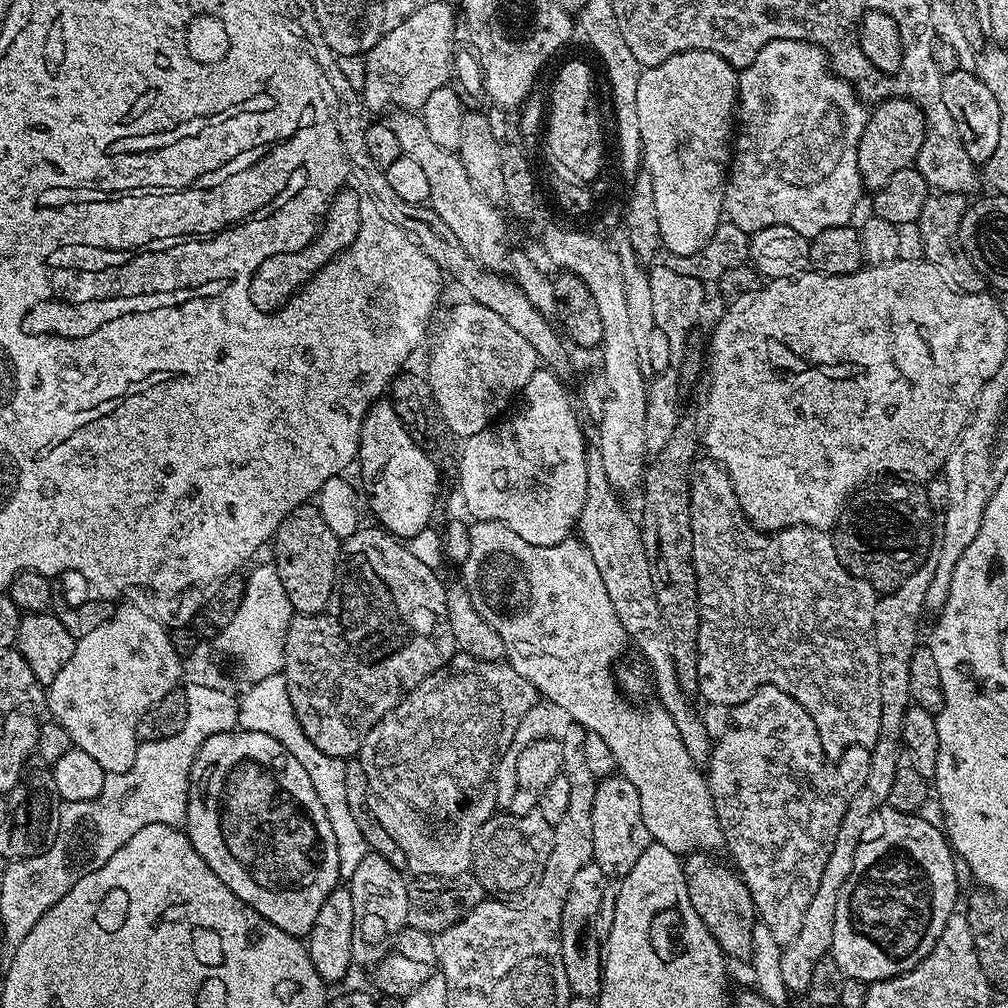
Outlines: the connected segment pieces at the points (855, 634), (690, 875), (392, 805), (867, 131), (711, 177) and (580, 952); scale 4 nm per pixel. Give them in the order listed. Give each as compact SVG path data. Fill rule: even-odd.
M701 455L693 460L692 470L688 474L690 482L690 502L692 503L692 529L694 530L694 570L698 578L698 598L700 599L700 625L698 626L698 692L704 695L703 698L709 704L721 704L729 710L736 705L746 702L746 698L750 698L750 694L754 694L763 684L773 684L782 690L786 690L786 694L790 694L793 698L806 710L806 714L810 714L810 718L814 718L814 726L818 730L818 734L822 738L822 746L829 760L835 762L839 760L840 755L850 746L857 744L858 746L866 746L872 748L874 742L878 738L878 722L882 718L882 674L880 673L880 655L878 650L873 647L872 643L872 592L869 591L865 584L857 583L856 580L849 579L849 576L841 572L839 564L836 562L836 556L833 556L831 544L824 536L820 536L817 532L810 532L808 529L792 529L791 532L781 528L778 532L771 534L761 532L759 528L755 528L753 524L746 518L746 514L742 510L742 506L738 506L738 498L734 494L734 486L730 482L730 478L726 474L723 464L719 464L717 460L711 460L708 455Z
M689 852L683 857L686 894L690 894L690 903L694 910L698 910L698 918L702 918L706 930L710 930L725 957L733 961L747 961L752 954L752 926L757 919L756 907L740 873L735 867L727 863L724 865L716 859L720 858L706 852Z
M457 654L443 668L438 668L426 678L422 678L422 682L418 682L418 686L414 686L414 690L406 693L398 702L398 706L394 706L394 710L387 712L374 726L374 730L370 730L370 734L366 734L366 742L360 747L358 759L366 770L372 812L378 818L378 822L382 822L382 826L386 826L386 834L390 834L390 838L394 838L394 842L398 842L398 846L402 846L402 854L406 854L408 863L407 871L413 872L411 874L413 877L457 876L471 869L476 835L479 834L480 827L494 815L498 808L496 793L492 785L496 764L500 760L500 755L510 746L510 742L514 738L514 730L518 730L518 722L522 722L522 718L526 718L526 714L537 702L538 693L535 686L526 682L526 678L522 678L522 674L518 674L518 670L514 670L506 662L475 660L472 656Z
M892 96L889 100L879 101L871 109L858 142L858 170L863 187L869 190L881 188L890 182L893 174L898 174L898 170L913 167L923 141L924 115L917 104L906 96Z
M680 52L658 66L644 68L638 82L638 126L643 167L654 182L660 239L674 256L694 254L722 223L726 165L734 140L734 113L738 108L738 72L713 52Z
M595 862L582 866L578 874L574 874L574 882L570 882L570 890L566 894L566 906L562 906L560 919L560 945L562 946L562 966L566 966L566 982L573 996L596 1000L604 985L604 941L610 934L610 926L614 922L614 906L616 905L616 888L613 881L603 873Z

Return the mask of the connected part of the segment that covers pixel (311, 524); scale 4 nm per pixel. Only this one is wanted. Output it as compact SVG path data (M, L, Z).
M315 503L300 504L278 526L274 543L271 545L278 578L286 589L286 598L290 598L293 613L315 616L323 612L336 585L336 561L340 559L341 541L326 526Z

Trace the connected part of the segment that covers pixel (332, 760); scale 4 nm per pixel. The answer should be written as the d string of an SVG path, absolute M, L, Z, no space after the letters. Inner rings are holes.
M283 674L262 678L247 685L248 693L240 700L239 727L246 732L270 734L282 746L289 748L306 766L306 774L310 774L310 782L314 786L314 794L318 794L318 802L322 802L322 810L326 810L326 818L330 818L330 827L334 830L334 842L338 846L338 870L341 881L351 881L354 870L358 870L358 862L368 855L370 849L366 838L362 838L362 830L358 830L358 822L354 822L354 814L350 814L350 805L346 799L346 763L341 757L322 754L306 738L298 718L294 714L294 706L290 702L288 680Z

